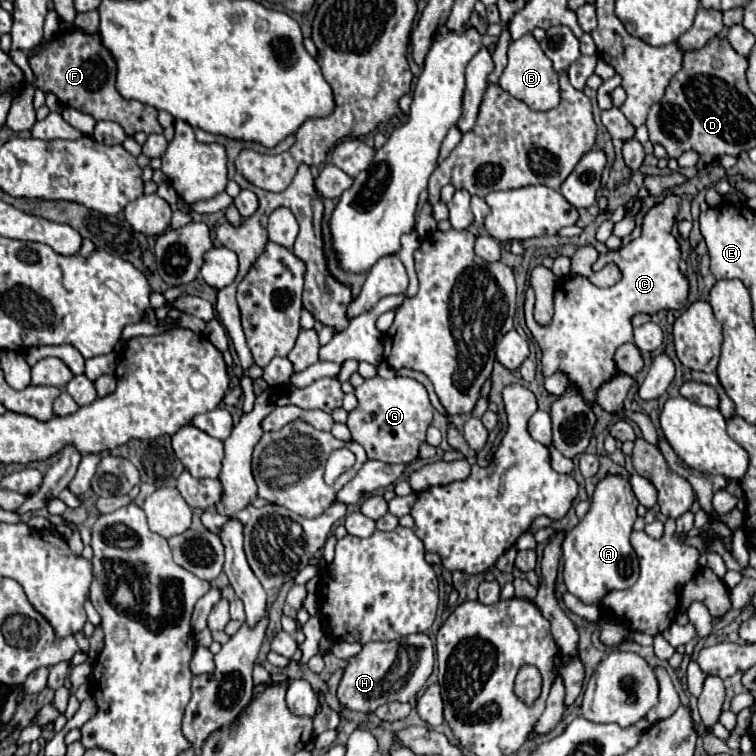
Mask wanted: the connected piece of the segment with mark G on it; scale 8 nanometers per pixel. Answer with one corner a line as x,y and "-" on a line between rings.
407,377
393,379
365,379
363,385
355,387
359,405
349,413
347,427
353,435
353,441
365,447
369,459
383,463
413,463
419,451
419,445
425,443
425,431
433,421
433,405
429,403
425,387

